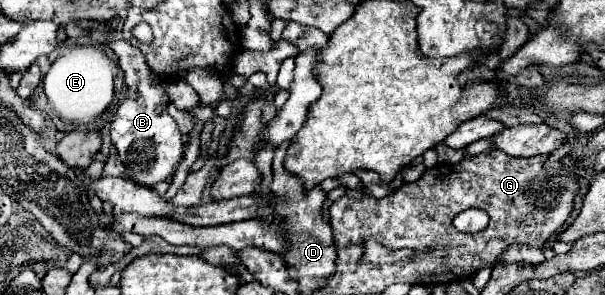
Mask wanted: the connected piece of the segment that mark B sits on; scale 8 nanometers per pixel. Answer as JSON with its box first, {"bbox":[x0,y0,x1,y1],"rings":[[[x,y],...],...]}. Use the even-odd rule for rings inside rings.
{"bbox":[108,29,182,187],"rings":[[[108,29],[108,47],[116,53],[118,65],[124,71],[124,83],[128,87],[128,97],[120,103],[114,121],[110,123],[110,139],[118,149],[118,155],[126,167],[124,177],[134,181],[136,185],[152,187],[160,181],[166,181],[174,167],[182,159],[182,135],[176,121],[166,113],[168,95],[166,81],[160,81],[148,65],[138,47],[134,47],[128,39],[122,37],[120,29]]]}

